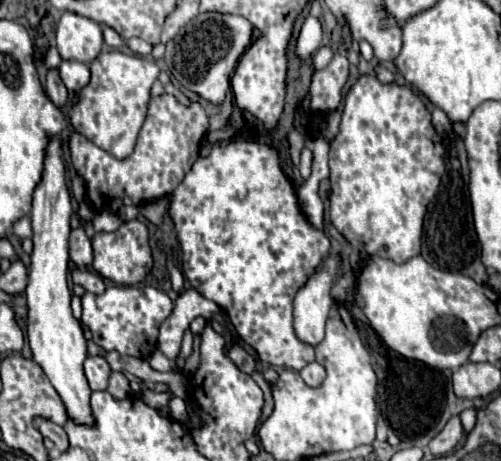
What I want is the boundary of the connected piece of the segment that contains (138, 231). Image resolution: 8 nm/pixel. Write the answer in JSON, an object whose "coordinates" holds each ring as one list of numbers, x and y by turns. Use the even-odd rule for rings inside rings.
{"coordinates":[[128,220,124,222,116,232,98,232,92,238,94,246,94,270,106,278,112,280,114,284,122,286,132,286,138,284,146,278,146,274,152,268,152,252,148,246,148,228,138,222,138,220]]}

